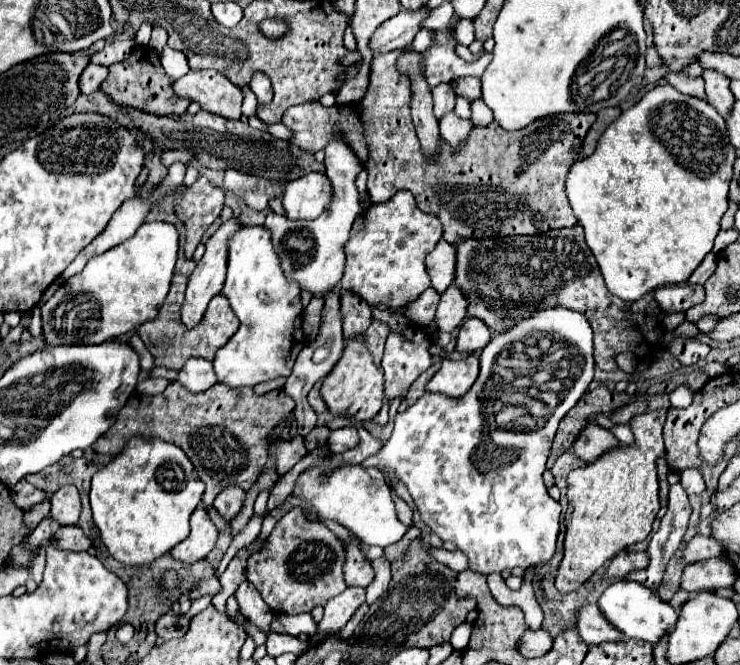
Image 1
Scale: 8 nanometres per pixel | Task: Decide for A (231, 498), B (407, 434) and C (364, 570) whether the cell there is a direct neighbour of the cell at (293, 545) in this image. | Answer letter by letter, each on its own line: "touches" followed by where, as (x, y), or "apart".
A: apart
B: apart
C: touches (344, 564)

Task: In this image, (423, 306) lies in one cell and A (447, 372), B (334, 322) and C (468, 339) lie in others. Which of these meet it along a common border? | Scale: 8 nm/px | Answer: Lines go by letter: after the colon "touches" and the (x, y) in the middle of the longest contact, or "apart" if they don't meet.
A: apart
B: apart
C: apart

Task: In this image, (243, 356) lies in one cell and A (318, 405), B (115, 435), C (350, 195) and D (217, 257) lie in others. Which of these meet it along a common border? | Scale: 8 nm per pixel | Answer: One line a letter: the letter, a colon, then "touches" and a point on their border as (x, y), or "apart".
A: apart
B: touches (232, 386)
C: touches (279, 259)
D: touches (228, 255)

